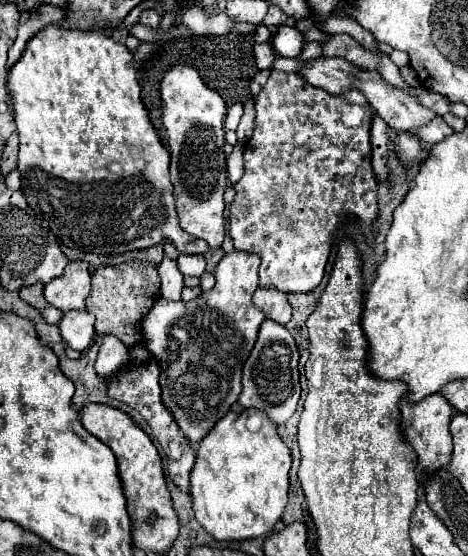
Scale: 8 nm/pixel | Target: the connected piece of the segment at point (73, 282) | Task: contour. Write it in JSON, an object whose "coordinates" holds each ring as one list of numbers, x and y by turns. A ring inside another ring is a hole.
{"coordinates":[[68,262,62,276,44,284,46,302,62,312,86,310,86,298,90,294,90,272,86,262]]}

